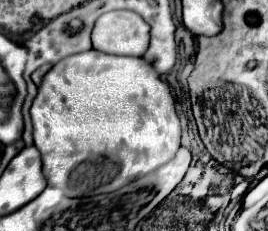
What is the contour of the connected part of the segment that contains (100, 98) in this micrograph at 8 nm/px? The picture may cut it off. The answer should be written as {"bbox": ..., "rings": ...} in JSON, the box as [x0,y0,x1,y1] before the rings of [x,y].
{"bbox":[30,49,180,197],"rings":[[[96,49],[84,51],[84,53],[76,53],[72,57],[66,57],[62,61],[58,61],[42,79],[40,87],[38,87],[38,95],[32,101],[30,107],[30,117],[34,123],[34,145],[38,147],[40,155],[42,155],[42,167],[44,167],[44,177],[48,181],[48,185],[52,187],[60,187],[68,197],[90,197],[90,195],[100,195],[100,193],[110,193],[116,191],[128,183],[132,183],[134,179],[152,173],[154,169],[158,169],[160,165],[168,163],[178,147],[180,147],[180,121],[174,109],[174,97],[168,89],[168,85],[160,79],[160,75],[154,71],[154,67],[144,61],[142,57],[120,57],[120,55],[108,55],[108,53],[100,53]]]}

